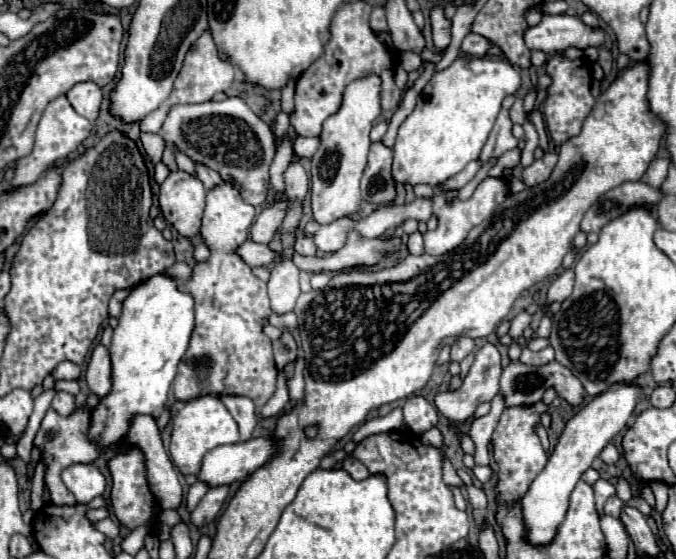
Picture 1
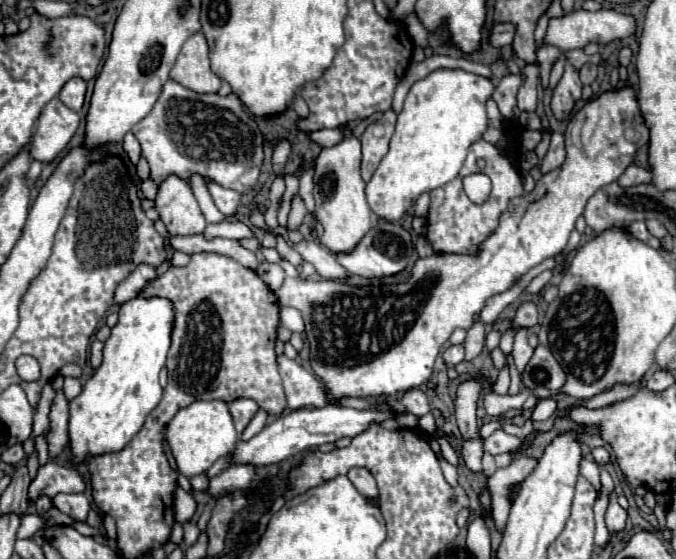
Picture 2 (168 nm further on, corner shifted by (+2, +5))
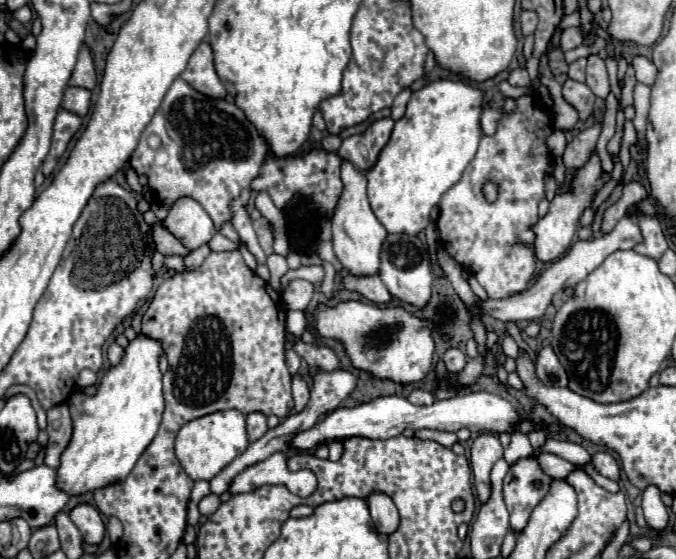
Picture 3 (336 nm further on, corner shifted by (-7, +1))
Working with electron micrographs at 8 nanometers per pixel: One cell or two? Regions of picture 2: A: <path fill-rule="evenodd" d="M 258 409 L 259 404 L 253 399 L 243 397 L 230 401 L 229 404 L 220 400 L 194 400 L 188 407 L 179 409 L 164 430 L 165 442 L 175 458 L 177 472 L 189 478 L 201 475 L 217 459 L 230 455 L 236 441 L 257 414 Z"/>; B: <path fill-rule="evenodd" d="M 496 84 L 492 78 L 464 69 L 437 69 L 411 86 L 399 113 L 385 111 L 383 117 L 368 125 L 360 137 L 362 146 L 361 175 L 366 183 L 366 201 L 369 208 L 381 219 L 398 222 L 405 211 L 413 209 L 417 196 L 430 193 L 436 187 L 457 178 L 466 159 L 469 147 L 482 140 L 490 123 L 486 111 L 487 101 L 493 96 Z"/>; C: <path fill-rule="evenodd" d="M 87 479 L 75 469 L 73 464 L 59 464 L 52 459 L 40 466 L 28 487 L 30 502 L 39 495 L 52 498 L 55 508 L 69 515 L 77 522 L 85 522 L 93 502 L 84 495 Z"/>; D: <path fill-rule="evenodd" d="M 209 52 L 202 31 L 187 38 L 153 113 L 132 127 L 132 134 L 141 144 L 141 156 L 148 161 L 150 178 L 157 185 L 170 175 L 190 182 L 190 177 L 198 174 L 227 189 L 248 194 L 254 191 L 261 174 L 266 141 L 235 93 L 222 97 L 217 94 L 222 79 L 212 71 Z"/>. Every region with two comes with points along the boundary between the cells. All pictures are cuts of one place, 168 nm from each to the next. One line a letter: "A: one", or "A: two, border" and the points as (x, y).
A: two, border (228, 404), (227, 408), (230, 412), (235, 432), (239, 436)
B: two, border (398, 113), (388, 144), (388, 150), (380, 159), (368, 183)
C: two, border (83, 493), (59, 492), (52, 498)
D: two, border (169, 78), (196, 92), (216, 93)

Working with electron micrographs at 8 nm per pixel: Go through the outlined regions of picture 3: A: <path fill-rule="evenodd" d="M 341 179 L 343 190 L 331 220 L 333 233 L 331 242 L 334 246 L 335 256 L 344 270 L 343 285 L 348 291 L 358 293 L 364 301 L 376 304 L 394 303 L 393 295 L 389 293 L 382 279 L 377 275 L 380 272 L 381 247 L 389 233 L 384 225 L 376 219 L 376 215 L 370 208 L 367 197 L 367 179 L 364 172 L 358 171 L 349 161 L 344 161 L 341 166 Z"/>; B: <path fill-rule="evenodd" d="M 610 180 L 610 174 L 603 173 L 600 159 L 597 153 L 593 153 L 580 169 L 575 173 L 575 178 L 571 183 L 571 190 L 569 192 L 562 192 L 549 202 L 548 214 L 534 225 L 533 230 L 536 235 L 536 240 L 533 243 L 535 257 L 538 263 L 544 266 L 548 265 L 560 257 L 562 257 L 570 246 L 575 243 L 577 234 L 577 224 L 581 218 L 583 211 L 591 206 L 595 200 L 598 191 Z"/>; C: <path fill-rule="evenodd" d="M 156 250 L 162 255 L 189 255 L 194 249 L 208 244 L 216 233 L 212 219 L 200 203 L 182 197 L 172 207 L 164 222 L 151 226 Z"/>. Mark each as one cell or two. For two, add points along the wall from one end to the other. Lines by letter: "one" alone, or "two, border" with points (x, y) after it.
A: two, border (344, 273), (349, 272), (356, 276), (376, 274)
B: one
C: two, border (163, 222), (162, 224), (190, 251)

